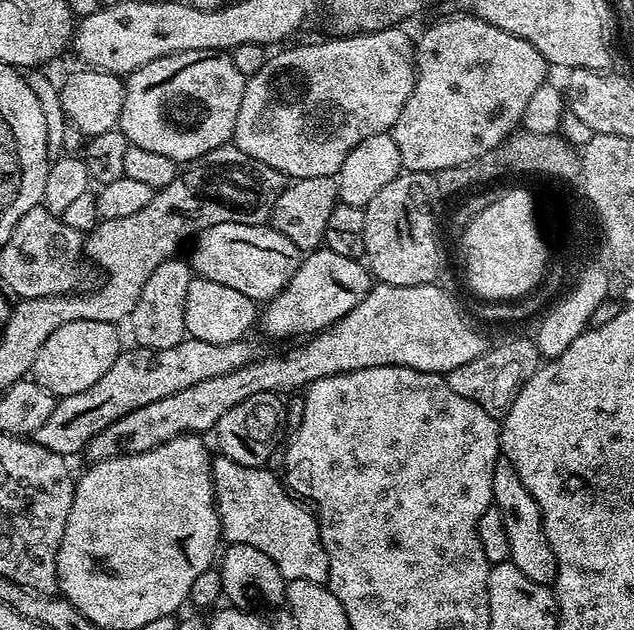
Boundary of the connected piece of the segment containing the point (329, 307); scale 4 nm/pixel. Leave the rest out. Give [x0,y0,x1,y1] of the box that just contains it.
[260,247,372,339]

